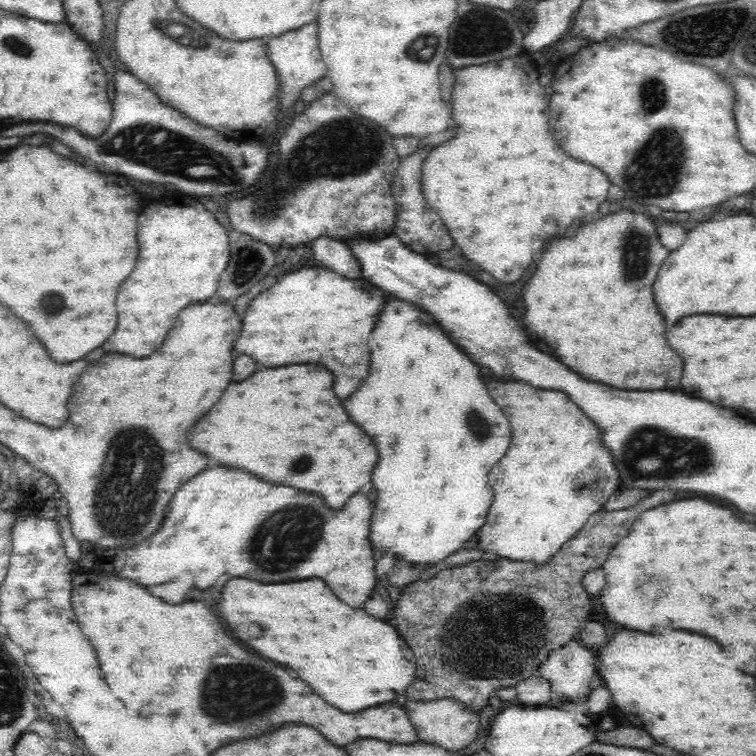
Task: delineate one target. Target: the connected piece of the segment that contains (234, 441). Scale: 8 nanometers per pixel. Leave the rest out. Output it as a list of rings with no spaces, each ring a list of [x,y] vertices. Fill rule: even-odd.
[[[296,364],[262,370],[244,382],[232,384],[224,392],[222,414],[212,408],[204,418],[200,418],[188,434],[190,446],[218,460],[218,464],[248,470],[266,482],[318,492],[330,508],[340,510],[346,506],[350,496],[354,496],[364,484],[372,482],[372,466],[376,466],[376,458],[380,456],[376,454],[376,446],[372,446],[368,434],[348,418],[342,402],[332,390],[332,384],[332,372],[324,370],[324,366]],[[216,416],[222,416],[222,430],[212,422]]]

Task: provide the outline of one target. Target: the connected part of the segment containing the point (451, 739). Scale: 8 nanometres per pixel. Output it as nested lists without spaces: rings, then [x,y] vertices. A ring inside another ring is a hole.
[[[452,697],[424,700],[424,702],[408,700],[404,708],[406,708],[410,720],[418,726],[418,734],[420,734],[422,742],[440,744],[446,750],[458,752],[460,749],[466,748],[468,744],[472,744],[478,736],[480,715],[478,712],[474,712],[474,709],[464,705],[460,700]]]

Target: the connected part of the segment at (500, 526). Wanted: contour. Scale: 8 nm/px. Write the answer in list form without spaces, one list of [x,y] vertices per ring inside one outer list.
[[[490,382],[488,390],[512,426],[512,442],[504,458],[500,458],[500,462],[488,472],[488,486],[492,486],[494,500],[484,524],[475,534],[476,548],[508,561],[544,564],[549,562],[573,535],[582,530],[592,514],[603,508],[620,485],[620,473],[612,462],[608,447],[602,444],[598,428],[584,416],[580,408],[576,408],[568,400],[564,392],[538,390],[534,386],[528,386],[526,382]]]

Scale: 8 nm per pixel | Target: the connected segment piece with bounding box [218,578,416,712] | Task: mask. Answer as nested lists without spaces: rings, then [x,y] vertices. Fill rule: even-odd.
[[[232,578],[222,590],[218,612],[234,636],[246,640],[276,664],[296,670],[316,694],[342,712],[358,712],[394,700],[414,682],[415,656],[397,629],[336,600],[320,578],[270,586],[248,578]],[[252,624],[266,630],[264,638],[248,638],[256,636],[250,630]]]

